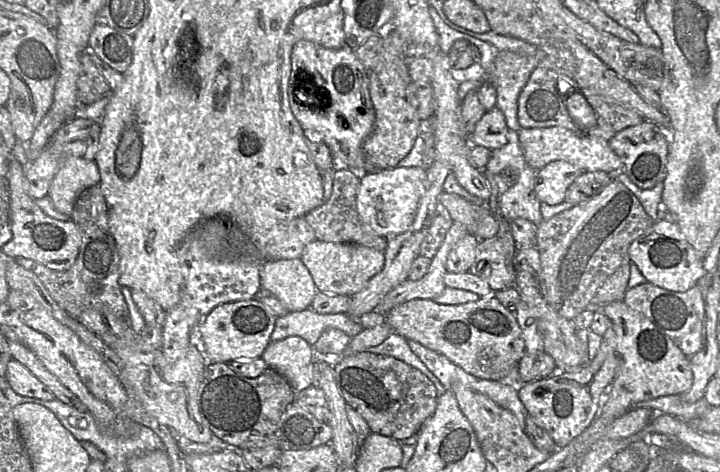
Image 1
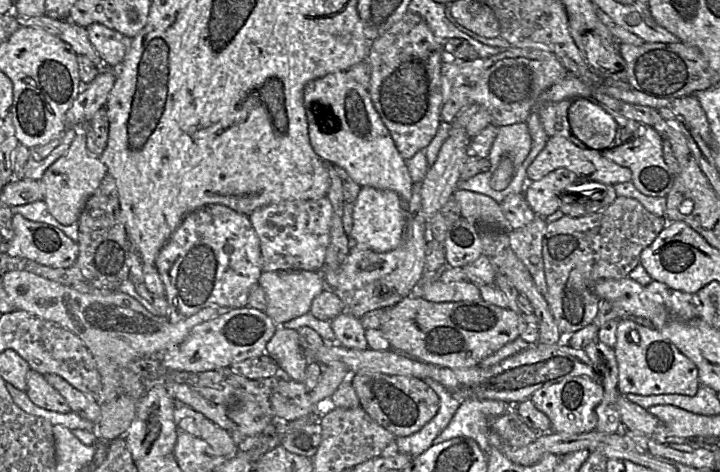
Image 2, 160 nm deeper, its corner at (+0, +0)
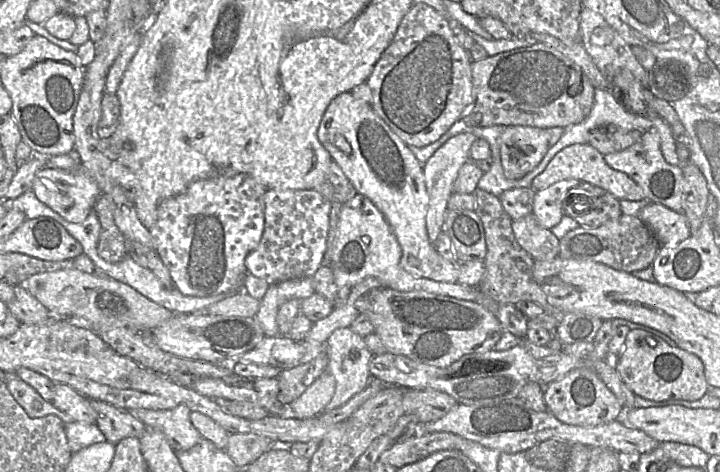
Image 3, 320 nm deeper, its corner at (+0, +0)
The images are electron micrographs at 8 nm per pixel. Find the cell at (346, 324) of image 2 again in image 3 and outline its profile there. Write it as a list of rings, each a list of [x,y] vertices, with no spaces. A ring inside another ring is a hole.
[[[350,327],[339,328],[332,332],[326,342],[326,352],[328,355],[327,371],[333,375],[336,382],[334,396],[325,408],[325,411],[330,411],[345,404],[368,385],[372,378],[369,363],[373,354],[368,349],[364,338],[352,331]]]

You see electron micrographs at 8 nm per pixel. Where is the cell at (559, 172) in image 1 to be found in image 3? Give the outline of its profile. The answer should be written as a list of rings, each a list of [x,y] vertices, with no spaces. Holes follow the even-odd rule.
[[[574,179],[561,180],[535,192],[532,214],[541,227],[551,229],[560,222],[564,215],[564,197],[567,191],[578,183],[579,181]]]

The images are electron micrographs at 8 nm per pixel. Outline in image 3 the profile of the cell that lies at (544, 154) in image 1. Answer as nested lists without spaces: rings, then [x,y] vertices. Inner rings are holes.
[[[589,143],[572,144],[559,151],[550,160],[544,171],[533,179],[531,188],[538,191],[567,179],[599,187],[614,195],[618,200],[639,201],[645,197],[641,188],[627,174],[611,168],[605,162],[604,155]]]

